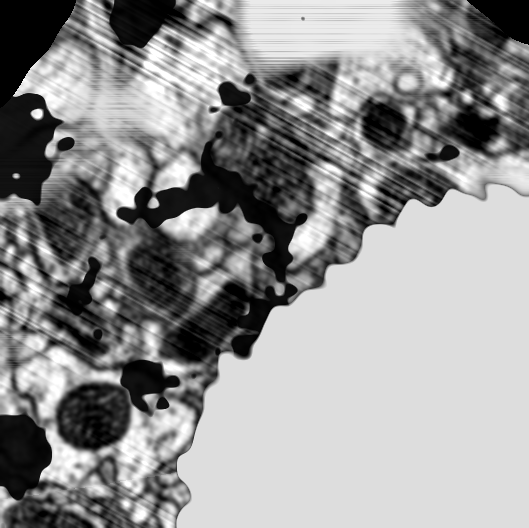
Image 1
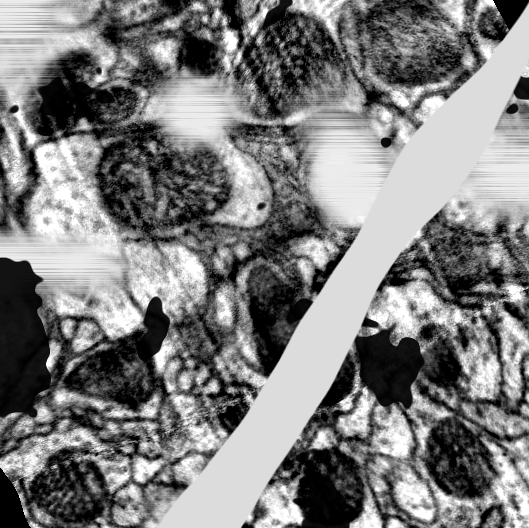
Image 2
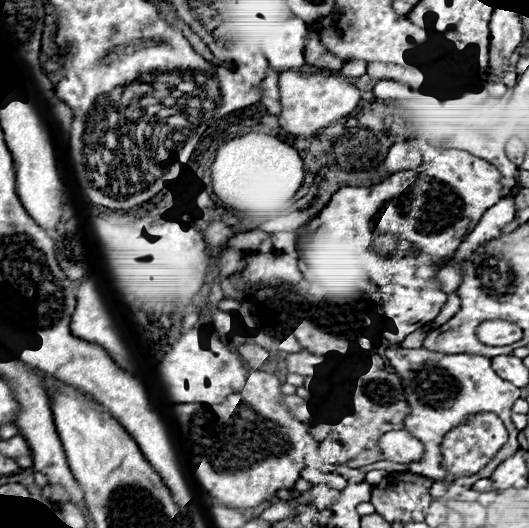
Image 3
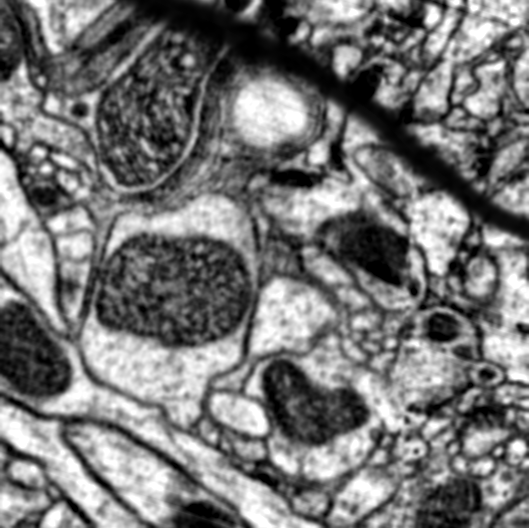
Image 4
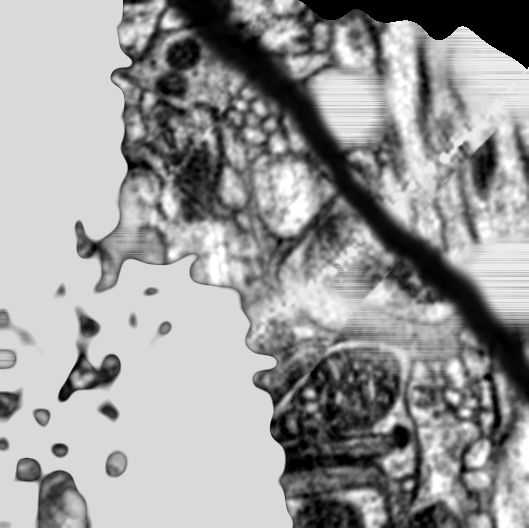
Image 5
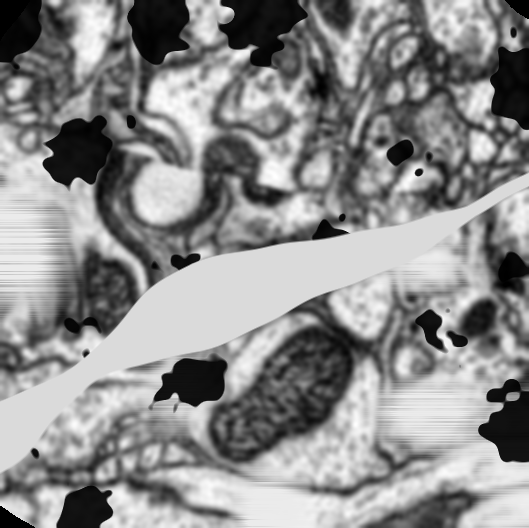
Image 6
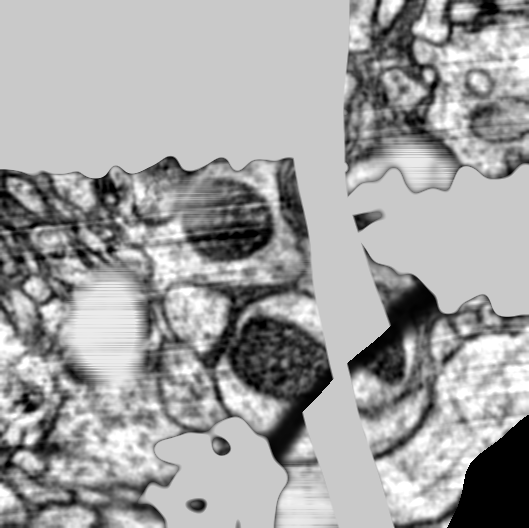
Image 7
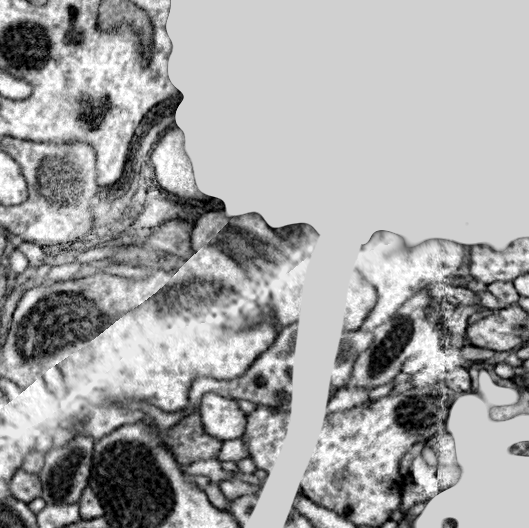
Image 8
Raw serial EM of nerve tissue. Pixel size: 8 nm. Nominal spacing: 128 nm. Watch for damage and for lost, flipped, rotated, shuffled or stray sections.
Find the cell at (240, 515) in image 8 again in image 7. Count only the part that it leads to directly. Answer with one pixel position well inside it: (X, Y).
(133, 524)

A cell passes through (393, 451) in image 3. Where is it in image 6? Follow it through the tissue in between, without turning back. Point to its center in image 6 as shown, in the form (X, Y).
(482, 148)

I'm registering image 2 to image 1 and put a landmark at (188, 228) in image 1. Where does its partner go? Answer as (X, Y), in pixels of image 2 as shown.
(184, 279)

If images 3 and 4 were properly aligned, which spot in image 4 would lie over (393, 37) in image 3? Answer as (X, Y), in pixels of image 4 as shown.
(325, 8)

